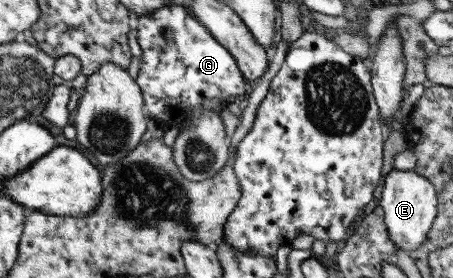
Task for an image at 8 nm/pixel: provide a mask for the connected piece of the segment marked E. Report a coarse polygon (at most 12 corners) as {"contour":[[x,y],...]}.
{"contour":[[412,170],[385,175],[378,206],[388,240],[428,243],[433,186]]}

